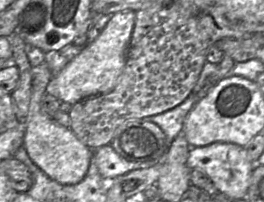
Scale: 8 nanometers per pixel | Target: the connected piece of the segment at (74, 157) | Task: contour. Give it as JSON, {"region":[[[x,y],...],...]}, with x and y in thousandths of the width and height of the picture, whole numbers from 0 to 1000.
{"region":[[[174,307],[121,337],[121,470],[91,604],[87,728],[117,792],[193,886],[227,911],[292,911],[330,861],[356,748],[307,703],[265,634],[239,629],[159,554],[155,500],[197,391]]]}

